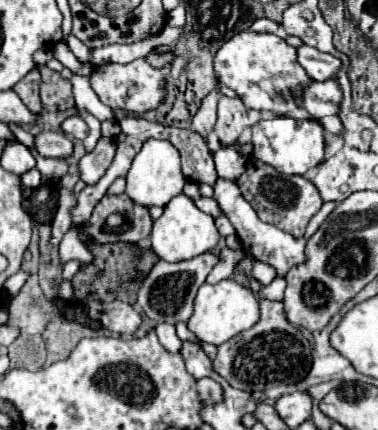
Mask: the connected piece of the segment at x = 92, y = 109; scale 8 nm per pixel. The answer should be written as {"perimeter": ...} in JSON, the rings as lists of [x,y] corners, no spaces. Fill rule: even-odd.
{"perimeter":[[[74,75],[70,81],[72,81],[72,93],[74,93],[74,99],[76,99],[76,105],[78,105],[78,107],[86,109],[88,113],[92,113],[92,115],[94,115],[96,119],[100,119],[100,121],[114,117],[112,109],[110,109],[108,105],[104,105],[104,103],[96,97],[96,93],[92,91],[88,77]]]}

